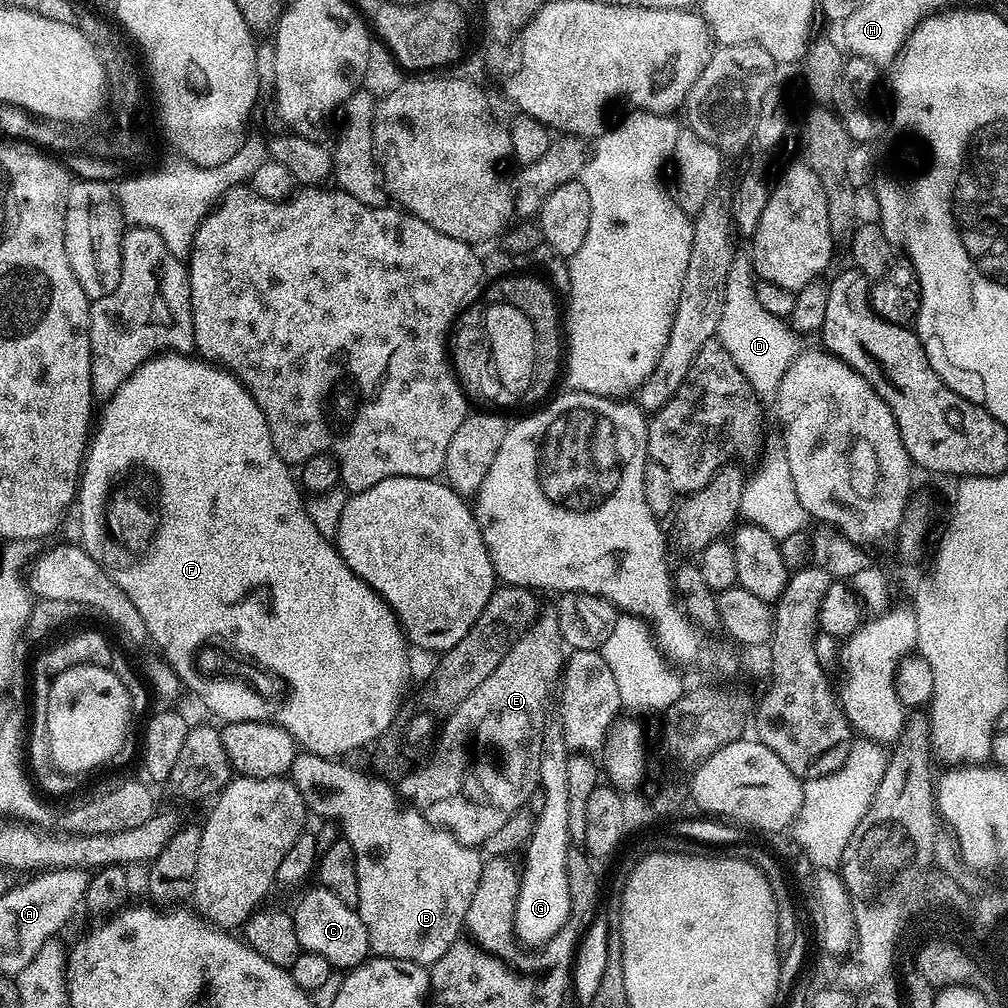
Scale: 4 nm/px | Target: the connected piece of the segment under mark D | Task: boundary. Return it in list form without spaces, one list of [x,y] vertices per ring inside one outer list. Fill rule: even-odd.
[[[733,255],[730,262],[730,278],[726,278],[722,318],[718,329],[718,338],[726,350],[730,350],[730,358],[734,358],[734,366],[742,370],[746,382],[750,384],[757,397],[775,397],[778,386],[782,382],[782,374],[796,361],[802,351],[801,340],[789,325],[779,320],[774,314],[762,310],[756,293],[757,277],[752,271],[752,261],[747,255]]]

